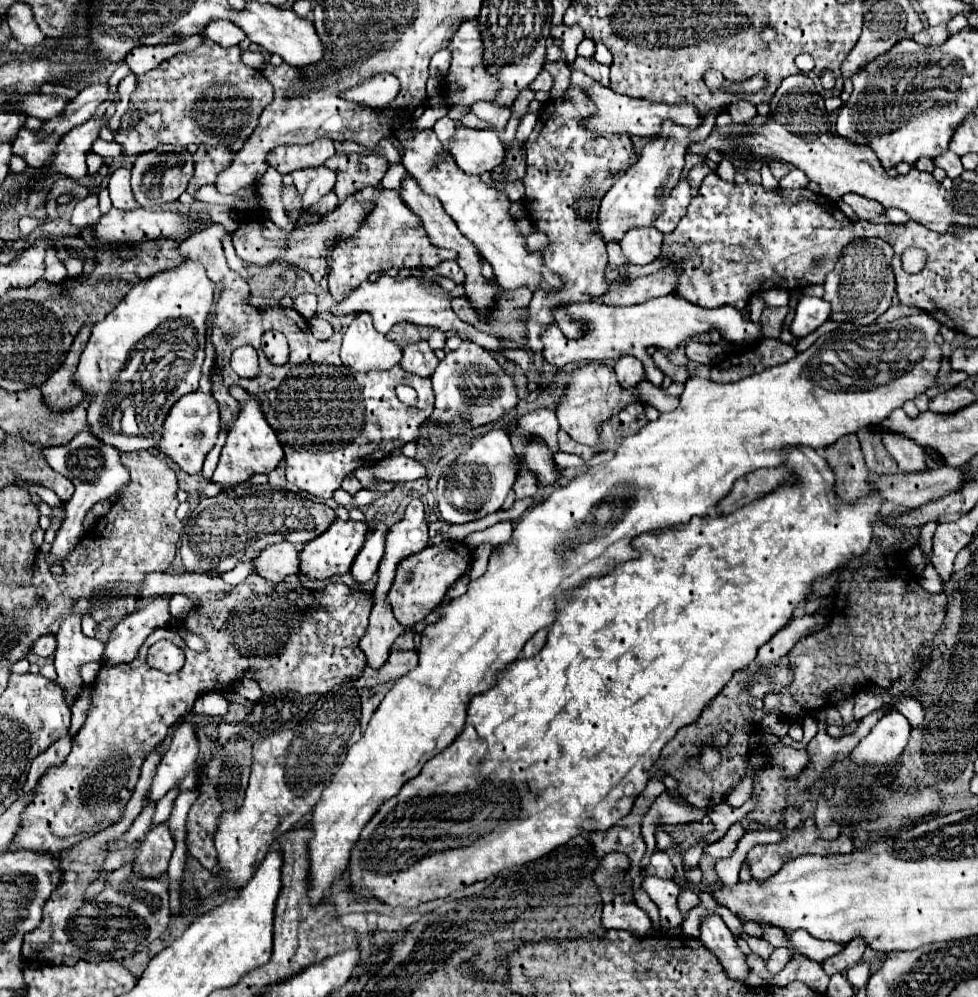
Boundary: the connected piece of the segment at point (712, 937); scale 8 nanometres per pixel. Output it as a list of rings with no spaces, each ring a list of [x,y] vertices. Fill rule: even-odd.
[[[708,913],[700,923],[700,941],[718,957],[730,979],[744,981],[748,977],[746,955],[738,949],[734,935],[716,913]]]

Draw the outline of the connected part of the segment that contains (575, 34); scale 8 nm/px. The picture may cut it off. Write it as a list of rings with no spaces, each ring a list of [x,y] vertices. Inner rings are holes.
[[[556,25],[556,27],[550,31],[550,37],[562,41],[560,49],[562,49],[562,53],[564,53],[564,59],[570,63],[570,61],[576,57],[576,47],[578,47],[580,41],[584,39],[584,31],[582,31],[580,27]]]

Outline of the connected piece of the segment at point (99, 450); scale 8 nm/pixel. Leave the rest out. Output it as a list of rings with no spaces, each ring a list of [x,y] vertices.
[[[88,431],[78,433],[68,445],[42,449],[42,457],[48,461],[48,465],[54,471],[58,471],[60,475],[68,477],[74,483],[74,489],[76,489],[72,499],[66,503],[66,519],[64,519],[64,523],[62,523],[54,543],[52,543],[52,553],[58,559],[62,559],[62,557],[66,557],[66,553],[70,553],[70,549],[74,549],[74,545],[86,533],[84,527],[82,527],[82,521],[84,521],[88,509],[94,503],[112,497],[116,493],[116,489],[122,489],[122,485],[126,485],[130,475],[128,475],[126,467],[120,465],[120,451],[114,449],[114,447],[104,445],[96,437],[90,437]]]

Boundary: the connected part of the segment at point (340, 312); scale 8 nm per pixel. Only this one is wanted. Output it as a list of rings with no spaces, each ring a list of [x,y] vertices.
[[[382,275],[378,281],[370,283],[370,281],[364,281],[360,287],[356,287],[344,301],[336,303],[330,311],[332,315],[336,317],[346,317],[350,313],[368,313],[372,317],[372,323],[374,327],[380,331],[380,333],[388,333],[390,327],[398,321],[410,321],[414,325],[426,325],[426,327],[436,327],[440,331],[456,331],[458,337],[462,341],[474,341],[476,345],[488,349],[488,351],[500,351],[504,341],[496,339],[496,337],[490,337],[486,333],[480,333],[476,331],[472,325],[466,325],[464,321],[460,321],[456,317],[456,313],[452,313],[450,309],[450,301],[452,297],[448,293],[444,293],[442,287],[436,287],[436,285],[426,285],[414,277],[406,277],[404,281],[396,281],[394,277],[386,277]]]

